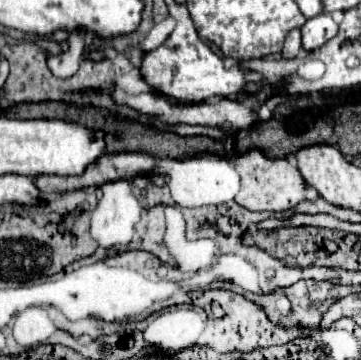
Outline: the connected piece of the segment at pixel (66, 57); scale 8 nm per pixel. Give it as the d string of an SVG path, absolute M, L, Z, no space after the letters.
M73 32L69 36L69 52L63 52L59 56L51 56L47 60L49 70L57 78L69 78L77 72L79 62L83 58L83 48L85 48L85 34L83 32Z

